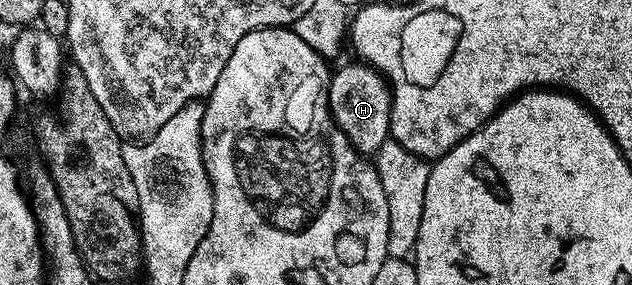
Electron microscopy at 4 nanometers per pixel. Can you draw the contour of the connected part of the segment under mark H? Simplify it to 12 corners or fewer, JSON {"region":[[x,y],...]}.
{"region":[[369,63],[330,75],[330,116],[356,152],[390,137],[392,94]]}

